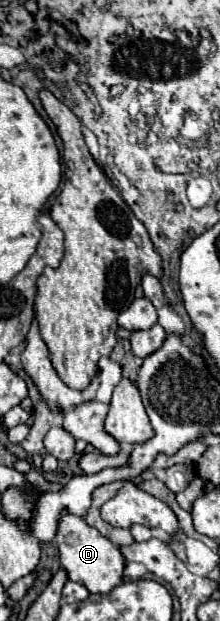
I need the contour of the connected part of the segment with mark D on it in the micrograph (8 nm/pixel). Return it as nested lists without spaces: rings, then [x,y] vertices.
[[[61,515],[61,523],[57,525],[55,539],[59,543],[61,567],[67,571],[69,581],[85,585],[89,593],[109,593],[113,587],[117,587],[123,581],[125,559],[119,551],[119,545],[111,543],[97,529],[89,527],[83,517]]]

